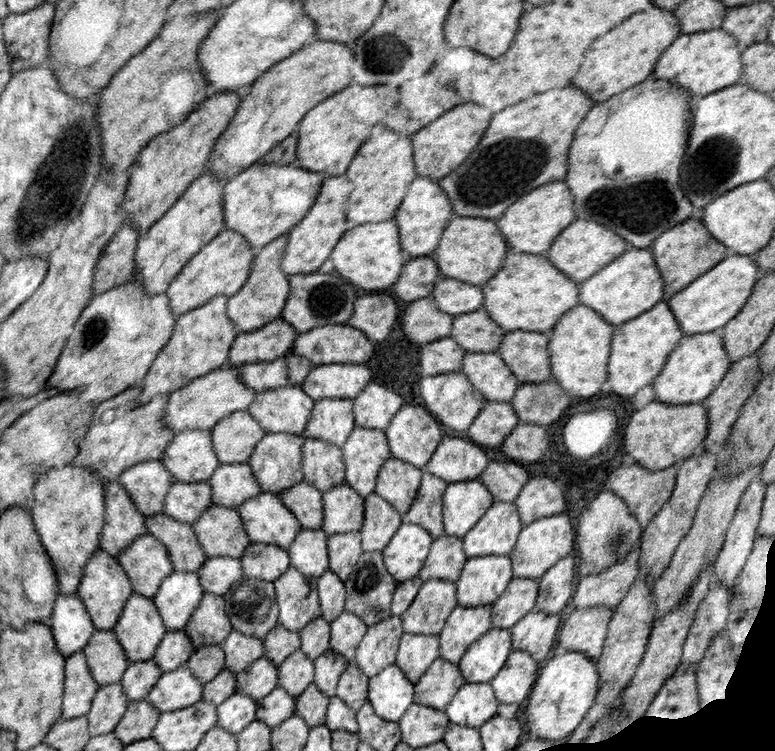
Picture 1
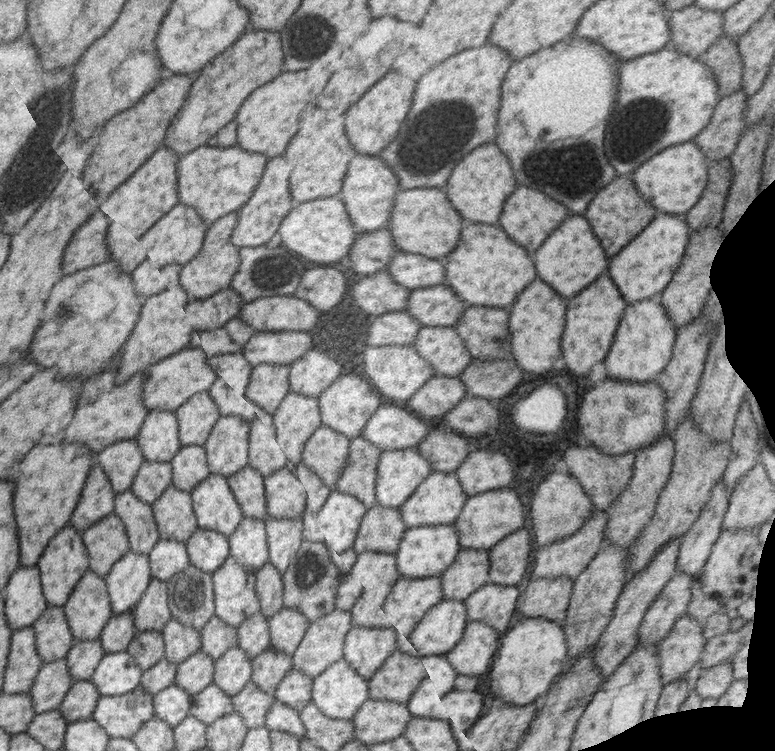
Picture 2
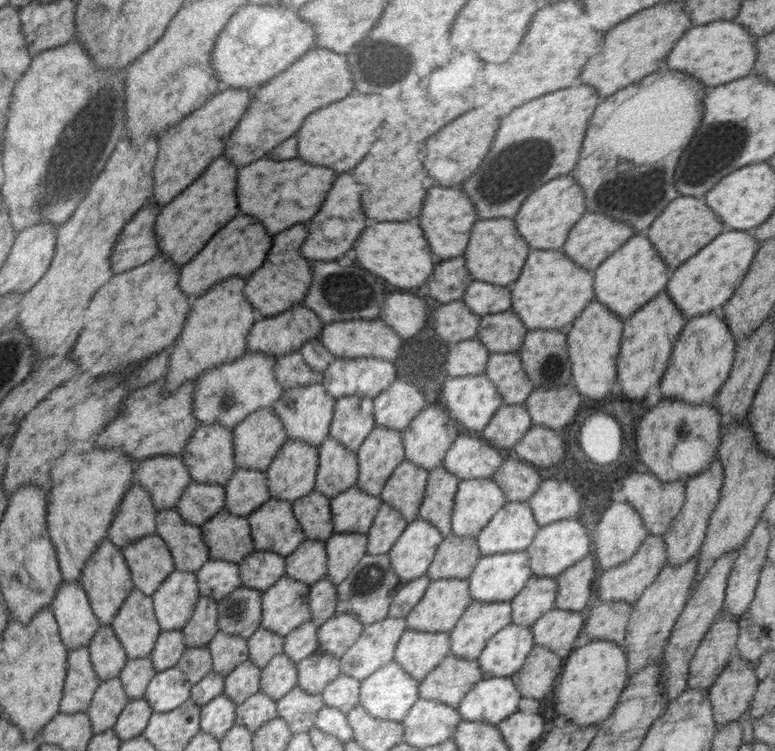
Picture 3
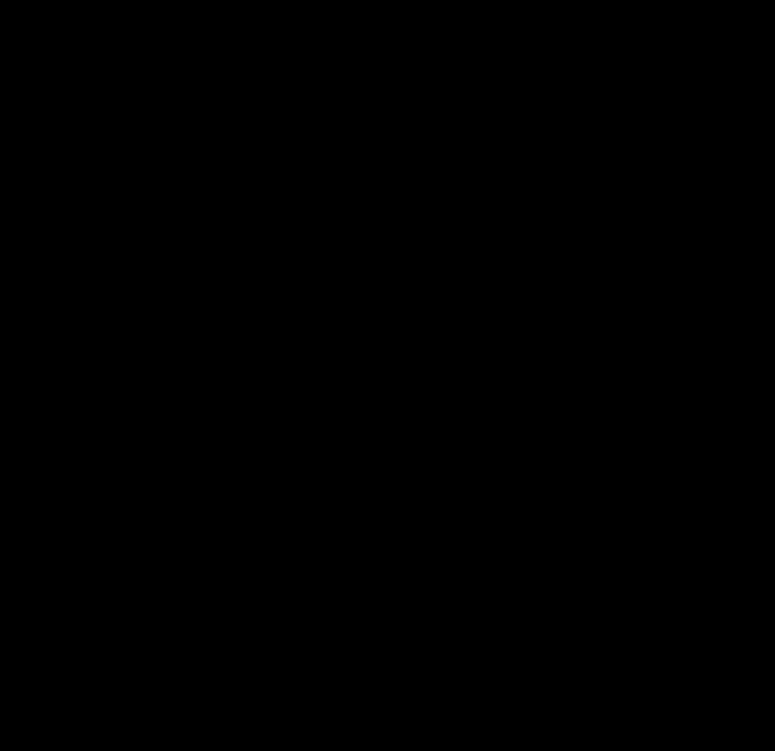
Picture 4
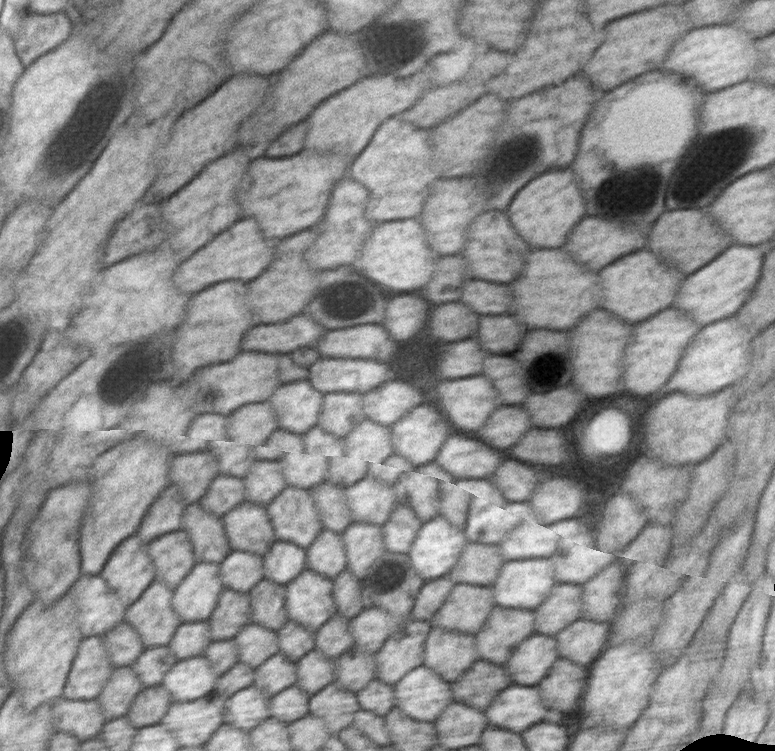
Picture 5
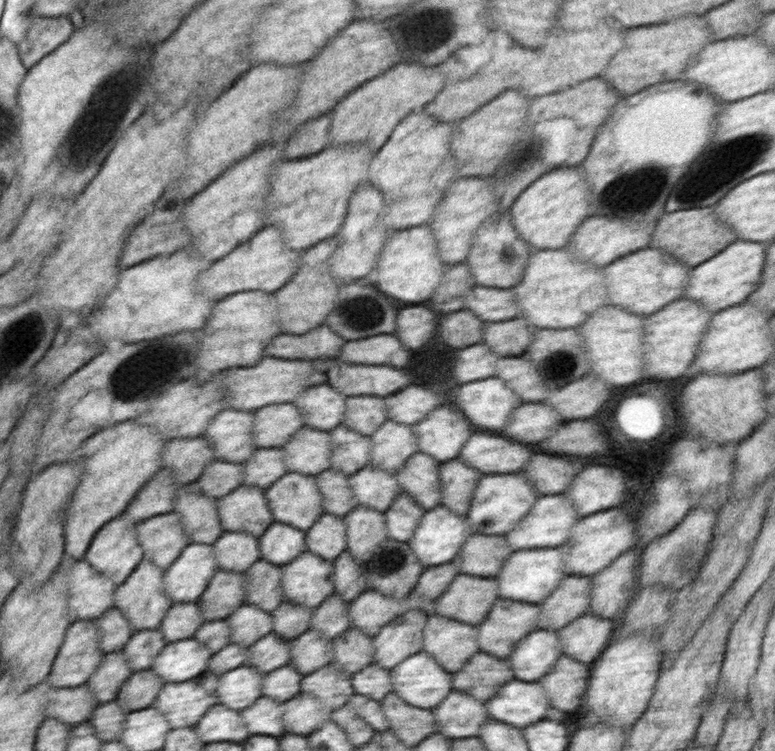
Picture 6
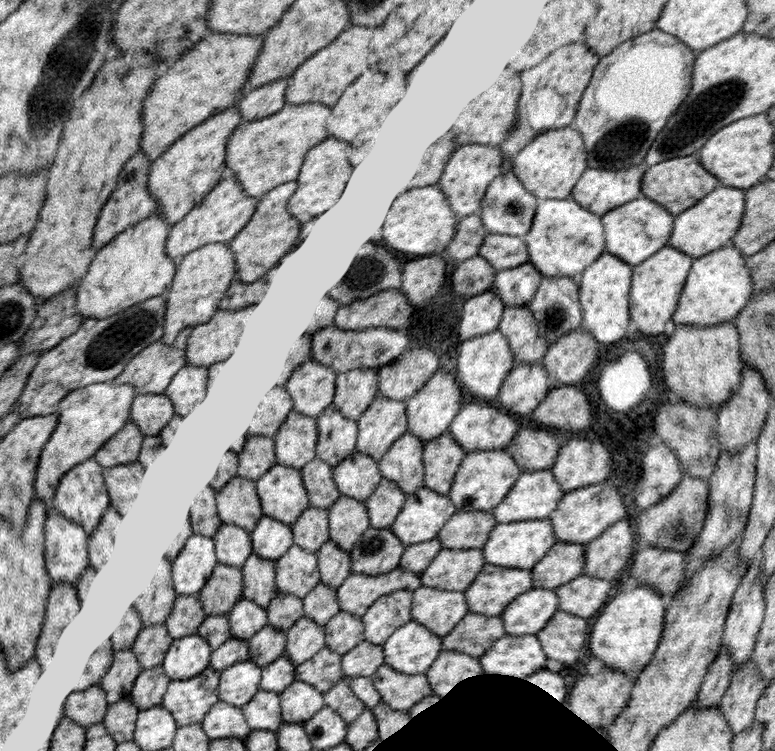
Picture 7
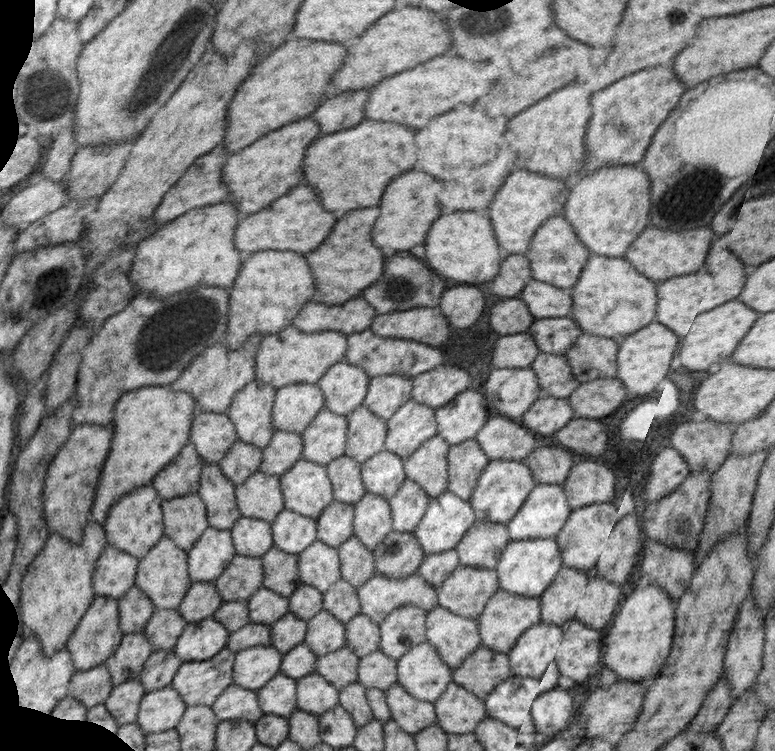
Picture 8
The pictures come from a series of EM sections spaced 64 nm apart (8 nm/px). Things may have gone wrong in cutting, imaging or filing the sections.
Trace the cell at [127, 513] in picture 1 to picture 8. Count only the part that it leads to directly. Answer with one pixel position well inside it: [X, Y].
[183, 478]

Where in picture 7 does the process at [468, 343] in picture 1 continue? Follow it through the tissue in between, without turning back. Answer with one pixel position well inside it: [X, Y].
[519, 287]

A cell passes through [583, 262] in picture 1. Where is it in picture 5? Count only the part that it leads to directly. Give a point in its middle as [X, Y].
[596, 241]

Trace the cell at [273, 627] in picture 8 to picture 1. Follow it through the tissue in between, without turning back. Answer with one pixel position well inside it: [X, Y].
[260, 679]

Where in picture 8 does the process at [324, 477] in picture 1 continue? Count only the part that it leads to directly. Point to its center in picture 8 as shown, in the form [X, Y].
[367, 436]

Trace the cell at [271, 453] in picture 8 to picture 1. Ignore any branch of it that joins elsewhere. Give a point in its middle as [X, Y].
[234, 483]

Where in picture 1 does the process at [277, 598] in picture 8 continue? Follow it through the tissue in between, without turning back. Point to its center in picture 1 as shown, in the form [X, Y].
[242, 651]

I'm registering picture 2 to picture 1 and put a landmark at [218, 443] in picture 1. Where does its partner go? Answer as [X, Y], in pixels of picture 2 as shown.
[177, 425]

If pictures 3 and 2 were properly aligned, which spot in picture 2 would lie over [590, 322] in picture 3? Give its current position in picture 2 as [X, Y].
[540, 300]

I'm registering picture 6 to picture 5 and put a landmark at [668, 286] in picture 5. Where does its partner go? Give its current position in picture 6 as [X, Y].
[669, 281]

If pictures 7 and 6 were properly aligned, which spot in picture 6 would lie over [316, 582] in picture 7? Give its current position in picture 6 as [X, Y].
[333, 591]

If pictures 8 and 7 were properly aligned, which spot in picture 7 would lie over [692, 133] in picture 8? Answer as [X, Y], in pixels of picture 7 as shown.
[617, 92]

